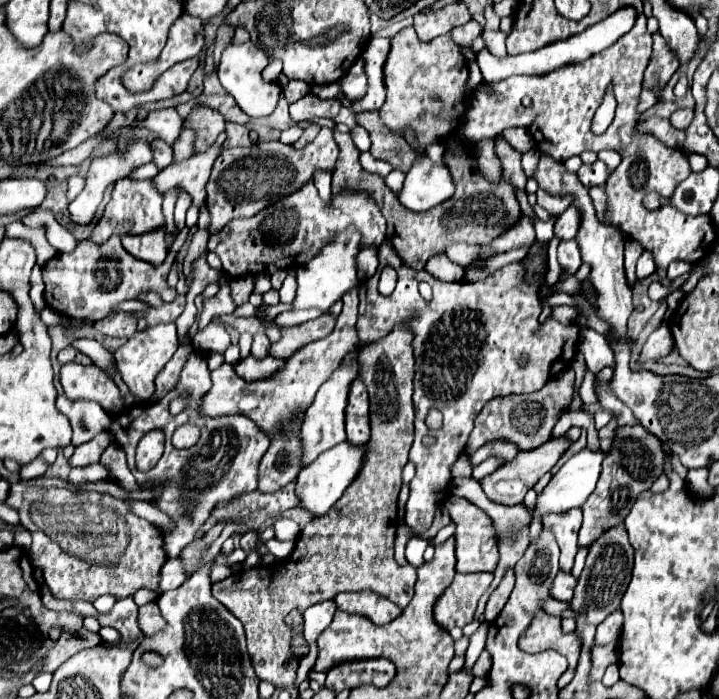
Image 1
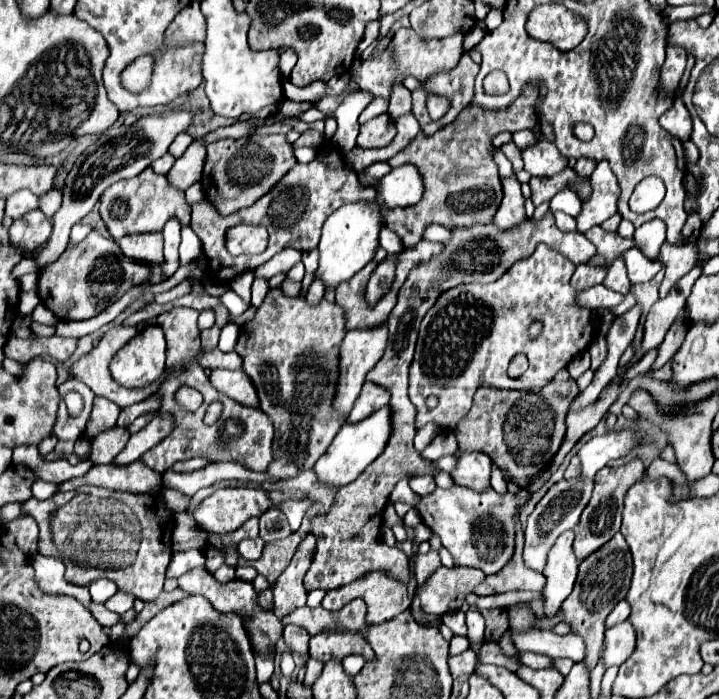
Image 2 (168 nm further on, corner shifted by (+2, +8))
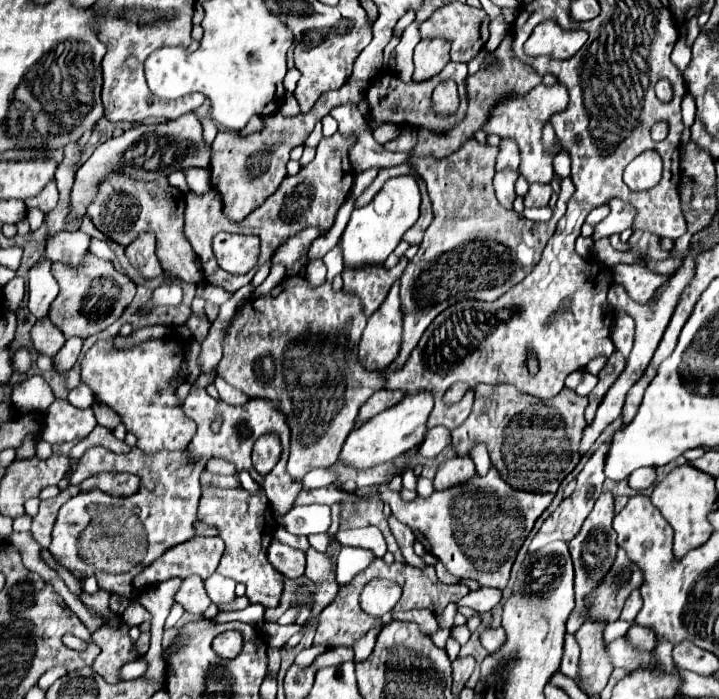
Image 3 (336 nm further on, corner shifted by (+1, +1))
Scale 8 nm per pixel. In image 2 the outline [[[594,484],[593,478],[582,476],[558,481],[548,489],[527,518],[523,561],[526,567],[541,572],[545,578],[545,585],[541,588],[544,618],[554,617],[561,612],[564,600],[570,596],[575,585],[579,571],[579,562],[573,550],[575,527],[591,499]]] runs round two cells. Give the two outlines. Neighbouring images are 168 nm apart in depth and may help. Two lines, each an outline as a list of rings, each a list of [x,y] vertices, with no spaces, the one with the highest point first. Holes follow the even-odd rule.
[[[579,476],[575,479],[562,479],[548,489],[541,501],[535,506],[534,512],[527,518],[528,524],[523,545],[523,561],[526,567],[533,569],[533,571],[544,570],[545,558],[556,539],[559,539],[564,532],[575,530],[577,527],[581,513],[591,499],[594,484],[593,478]]]
[[[575,530],[564,532],[545,558],[545,567],[541,571],[545,578],[545,585],[541,588],[544,618],[558,615],[564,600],[572,593],[579,571],[579,562],[573,550],[574,539]]]

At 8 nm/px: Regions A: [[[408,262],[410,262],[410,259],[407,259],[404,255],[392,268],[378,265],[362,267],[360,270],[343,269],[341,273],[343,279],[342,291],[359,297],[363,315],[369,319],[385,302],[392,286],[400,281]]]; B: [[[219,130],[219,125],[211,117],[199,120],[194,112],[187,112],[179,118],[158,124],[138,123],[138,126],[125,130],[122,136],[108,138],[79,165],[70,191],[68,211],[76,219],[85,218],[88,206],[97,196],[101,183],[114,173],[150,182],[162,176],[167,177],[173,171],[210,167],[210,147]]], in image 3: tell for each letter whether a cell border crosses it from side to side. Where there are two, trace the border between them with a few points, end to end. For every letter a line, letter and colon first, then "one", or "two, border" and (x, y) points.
A: one
B: two, border (201, 120), (203, 141), (209, 147)

